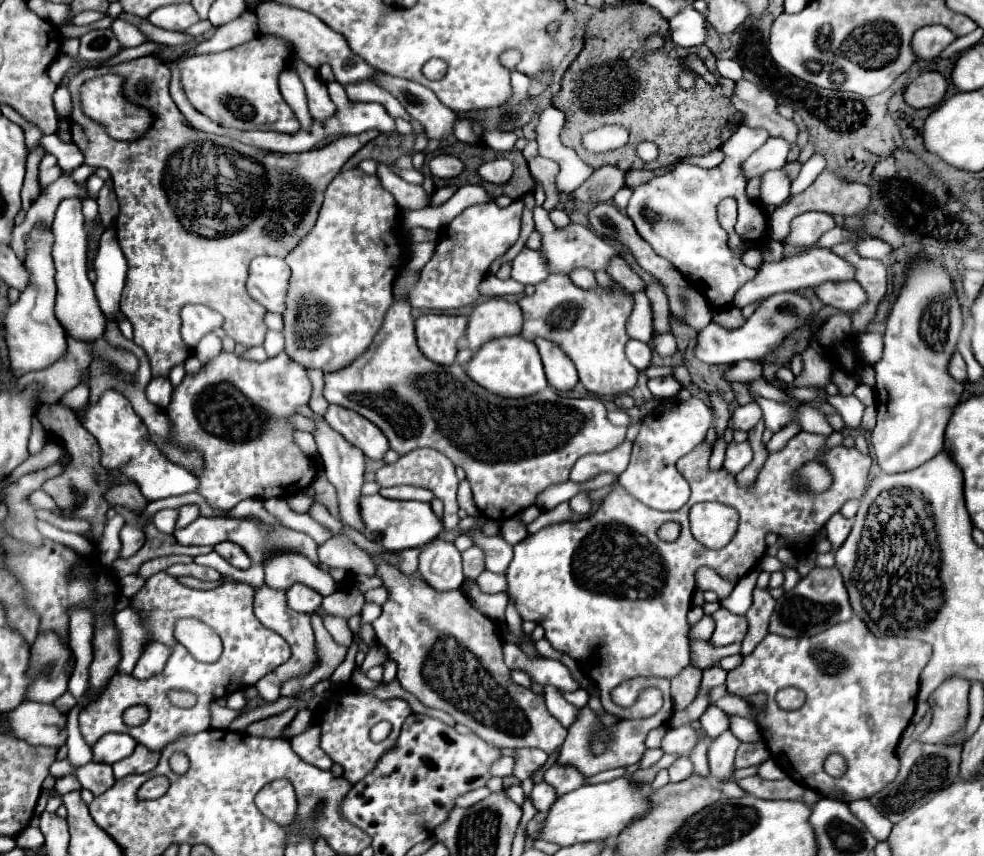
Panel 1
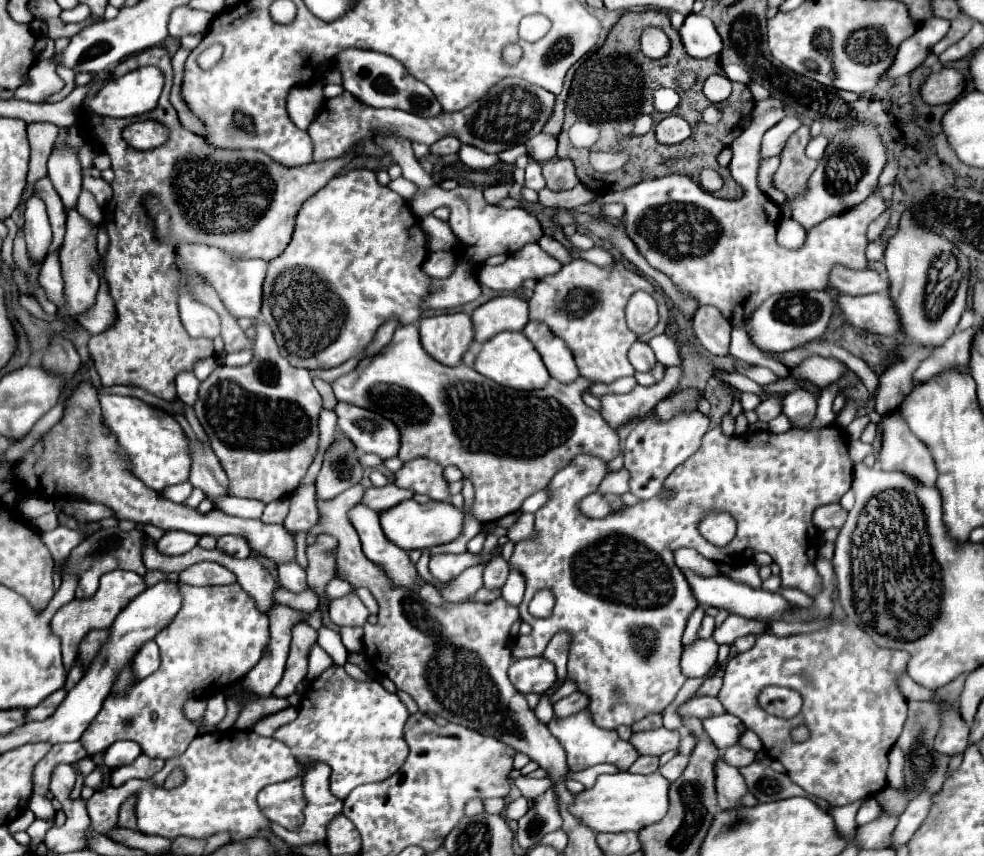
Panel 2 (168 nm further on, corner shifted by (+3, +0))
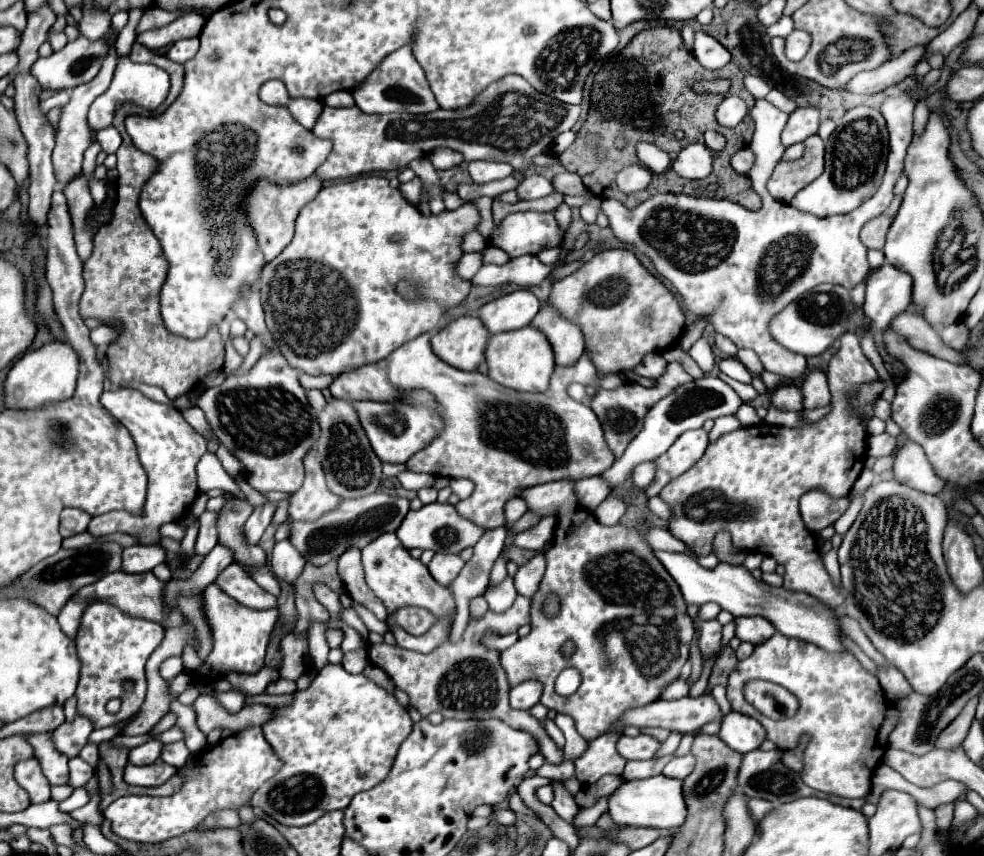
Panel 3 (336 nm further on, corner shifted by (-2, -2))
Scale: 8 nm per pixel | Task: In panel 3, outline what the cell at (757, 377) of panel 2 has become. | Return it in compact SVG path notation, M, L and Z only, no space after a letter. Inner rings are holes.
M723 358L723 360L717 362L717 366L719 366L721 372L725 372L727 376L731 376L733 380L751 384L751 374L749 374L749 370L747 370L737 358Z

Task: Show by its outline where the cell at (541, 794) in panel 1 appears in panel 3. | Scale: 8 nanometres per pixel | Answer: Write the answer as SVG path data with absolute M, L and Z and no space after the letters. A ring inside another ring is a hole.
M493 808L493 816L491 816L497 824L503 824L503 826L511 826L515 824L515 814L509 810L509 808Z

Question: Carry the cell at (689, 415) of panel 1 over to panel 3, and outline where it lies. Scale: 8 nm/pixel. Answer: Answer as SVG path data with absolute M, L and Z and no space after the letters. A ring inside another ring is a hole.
M703 428L683 432L683 436L679 436L673 442L673 446L655 460L657 474L655 474L653 482L647 486L645 494L649 498L657 496L667 482L671 482L673 478L687 472L695 462L701 460L707 444L709 444L709 440L707 440L707 432Z

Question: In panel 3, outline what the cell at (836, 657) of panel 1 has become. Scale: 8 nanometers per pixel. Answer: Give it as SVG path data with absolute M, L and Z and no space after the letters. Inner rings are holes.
M779 632L755 646L749 658L737 662L729 676L727 698L735 712L759 720L767 730L767 738L781 750L797 748L801 736L809 734L811 740L803 754L803 782L815 790L843 798L863 798L871 792L873 770L887 750L887 738L899 716L895 706L885 700L879 680L869 674L849 650L827 654L811 642L787 638ZM753 678L769 680L787 688L801 704L795 716L775 724L775 720L759 714L743 698L743 684ZM879 738L883 738L883 744L879 744Z

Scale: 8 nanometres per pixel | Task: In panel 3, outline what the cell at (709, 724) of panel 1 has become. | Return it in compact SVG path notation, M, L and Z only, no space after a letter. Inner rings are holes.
M731 712L723 718L721 724L721 732L719 738L733 748L735 752L747 754L755 748L759 748L765 740L765 728L751 716L739 714L739 712Z

